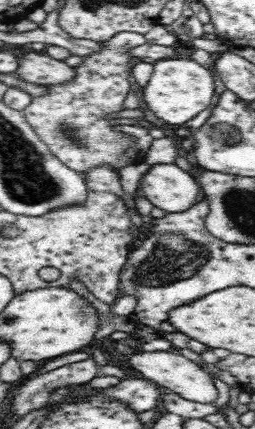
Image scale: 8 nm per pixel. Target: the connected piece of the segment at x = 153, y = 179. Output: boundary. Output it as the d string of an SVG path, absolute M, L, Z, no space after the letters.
M155 164L138 184L138 192L152 205L166 213L180 213L190 209L203 197L201 186L191 173L176 165Z

